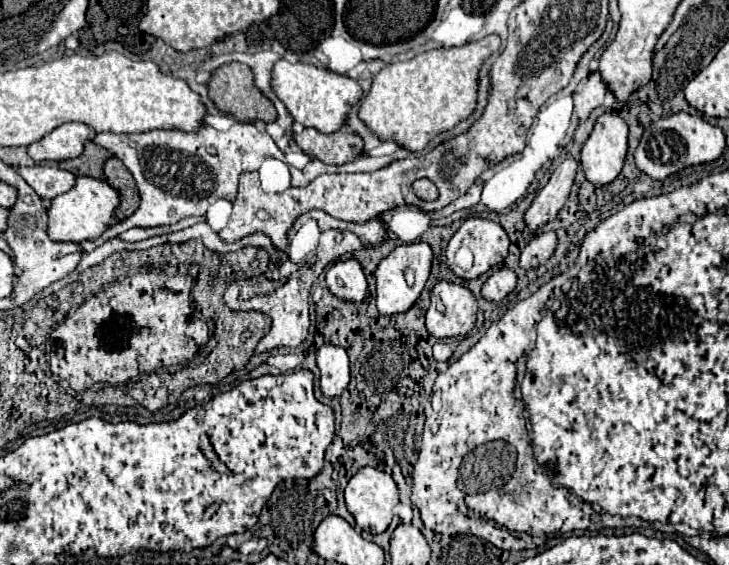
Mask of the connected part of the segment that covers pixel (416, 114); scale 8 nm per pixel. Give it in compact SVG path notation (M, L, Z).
M499 35L451 49L431 49L409 61L385 65L359 107L359 119L381 139L395 141L409 151L421 151L431 137L453 129L471 115L477 101L477 71L485 57L501 45Z

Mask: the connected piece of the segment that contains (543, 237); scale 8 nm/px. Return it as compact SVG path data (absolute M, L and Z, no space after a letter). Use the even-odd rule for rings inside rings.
M545 231L527 243L527 247L521 251L519 265L523 269L535 269L539 265L545 265L545 261L553 255L555 247L557 247L555 231Z

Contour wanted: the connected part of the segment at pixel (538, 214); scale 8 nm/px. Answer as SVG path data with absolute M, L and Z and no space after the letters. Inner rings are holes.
M565 159L549 177L549 181L545 183L543 189L539 189L539 193L535 195L533 203L529 205L527 213L525 213L525 223L527 227L543 227L547 221L555 219L555 215L559 213L559 209L565 205L573 179L575 179L575 171L577 171L577 163L573 159Z

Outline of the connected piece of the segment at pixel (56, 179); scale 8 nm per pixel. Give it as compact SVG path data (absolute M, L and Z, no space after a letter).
M33 165L33 167L19 167L17 173L33 187L33 191L43 199L53 199L75 185L75 175L57 167L47 165Z

